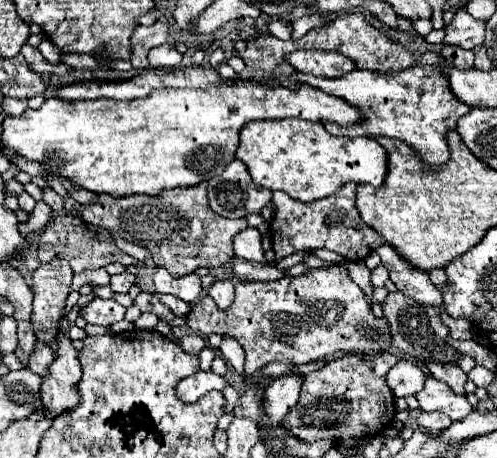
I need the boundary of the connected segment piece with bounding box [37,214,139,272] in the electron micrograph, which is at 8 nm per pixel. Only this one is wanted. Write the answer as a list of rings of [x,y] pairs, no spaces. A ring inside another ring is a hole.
[[[57,214],[51,224],[41,232],[39,238],[39,260],[43,264],[49,264],[55,258],[65,258],[69,260],[73,272],[83,272],[83,270],[93,270],[93,268],[105,268],[109,262],[119,262],[125,266],[137,266],[139,262],[127,254],[123,254],[113,238],[109,236],[109,232],[103,232],[103,228],[95,228],[93,224],[87,224],[79,218],[73,216],[65,216],[65,214]]]

